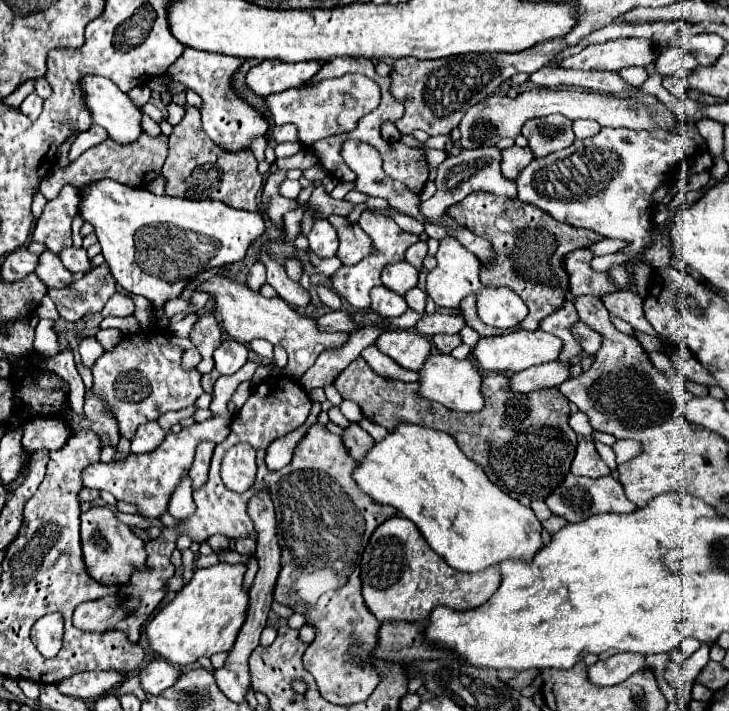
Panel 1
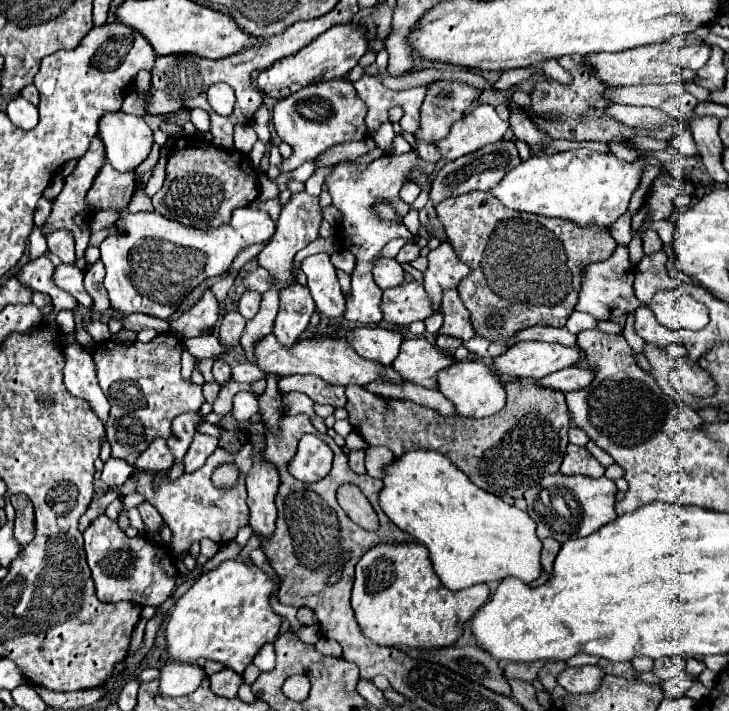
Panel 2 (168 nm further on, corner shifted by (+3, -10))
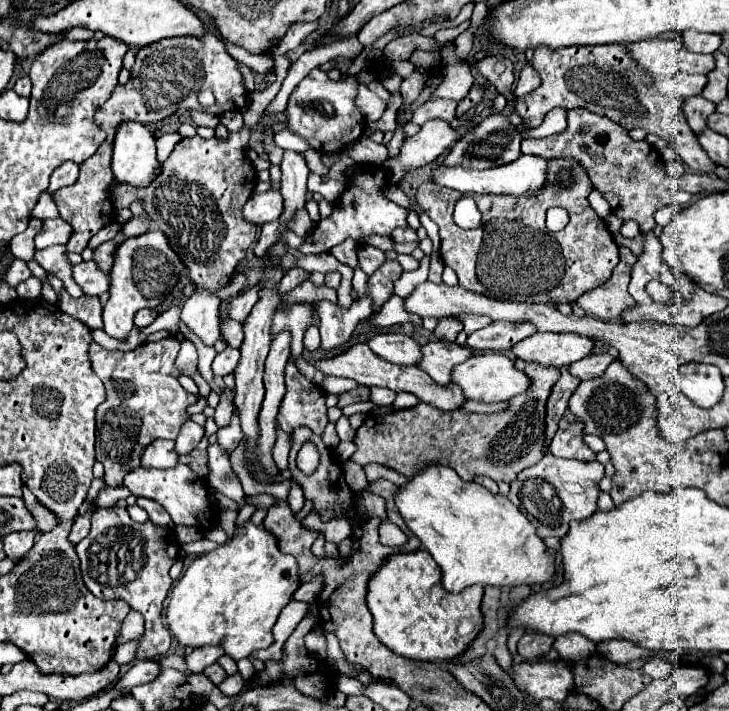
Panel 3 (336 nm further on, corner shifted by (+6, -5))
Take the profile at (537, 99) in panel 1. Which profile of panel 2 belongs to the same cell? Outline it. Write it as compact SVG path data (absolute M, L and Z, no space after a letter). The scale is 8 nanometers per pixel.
M476 105L450 127L448 139L444 139L438 149L444 159L458 159L500 141L508 129L510 123L500 119L492 105Z

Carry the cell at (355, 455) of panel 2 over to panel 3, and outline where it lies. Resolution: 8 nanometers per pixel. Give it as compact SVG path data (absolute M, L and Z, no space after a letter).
M347 460L347 462L343 462L341 470L343 470L343 476L345 476L345 482L349 484L349 488L351 488L353 492L361 492L361 490L367 488L369 482L367 482L365 472L363 472L361 466L357 466L355 462Z

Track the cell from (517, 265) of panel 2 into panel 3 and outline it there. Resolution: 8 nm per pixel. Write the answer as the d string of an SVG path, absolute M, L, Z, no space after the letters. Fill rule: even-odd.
M549 158L547 160L547 176L551 174L551 168L569 168L571 174L577 178L571 188L559 188L549 184L537 194L525 194L525 196L509 196L509 194L469 194L479 212L481 212L481 226L475 230L461 230L453 222L453 206L461 198L457 190L445 190L433 184L421 184L415 198L417 204L427 210L429 218L439 226L441 236L441 248L439 256L445 266L453 268L459 286L465 290L473 290L479 294L489 294L489 298L507 298L515 302L545 302L551 306L557 306L561 302L573 302L581 294L601 286L613 272L613 268L619 262L619 248L607 230L605 220L601 220L595 210L589 206L587 196L593 190L593 184L589 182L587 170L575 160L575 158ZM551 206L561 206L569 212L571 220L561 232L549 232L545 228L545 212Z

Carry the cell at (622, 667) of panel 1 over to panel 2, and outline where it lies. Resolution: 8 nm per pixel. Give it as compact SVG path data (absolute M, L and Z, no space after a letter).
M588 665L588 667L580 667L580 669L568 667L558 677L558 683L569 693L587 694L599 689L604 675L606 673L598 665Z

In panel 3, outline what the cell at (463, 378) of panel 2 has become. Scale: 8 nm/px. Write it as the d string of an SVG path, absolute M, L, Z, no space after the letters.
M485 352L471 356L469 360L461 362L453 370L453 382L459 384L465 390L465 396L469 400L481 400L481 402L501 402L501 400L511 400L517 394L523 394L529 390L531 380L527 374L515 368L513 360L507 358L501 352Z

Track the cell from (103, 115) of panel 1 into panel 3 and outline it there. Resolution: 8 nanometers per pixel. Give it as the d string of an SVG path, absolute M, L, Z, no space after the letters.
M125 122L119 126L113 144L111 168L119 184L145 188L153 182L159 170L155 138L143 124Z

